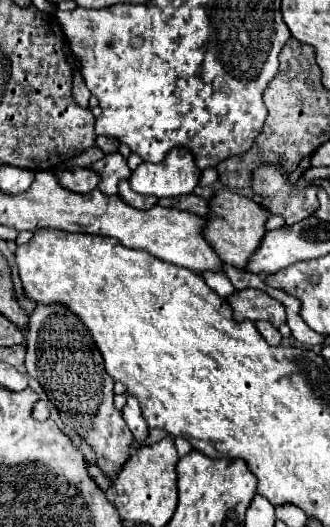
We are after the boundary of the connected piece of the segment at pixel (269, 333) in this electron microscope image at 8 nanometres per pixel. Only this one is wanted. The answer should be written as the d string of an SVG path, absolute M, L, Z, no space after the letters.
M257 321L255 325L257 325L259 333L263 335L263 339L265 339L269 345L279 345L279 343L281 343L281 333L279 333L279 329L275 329L271 323Z

